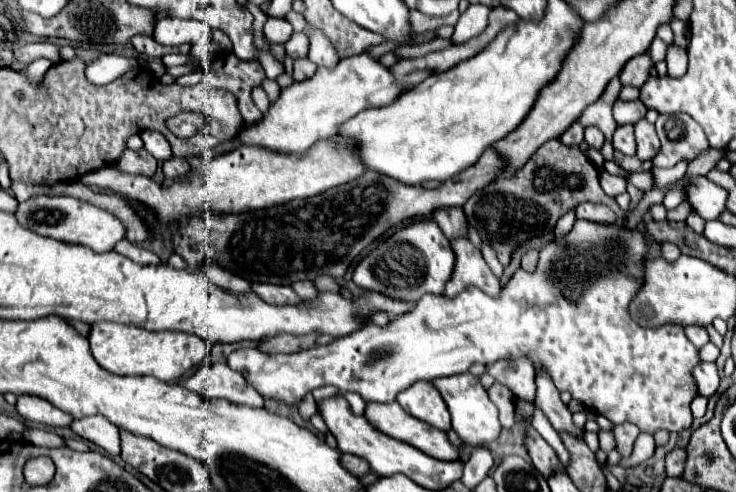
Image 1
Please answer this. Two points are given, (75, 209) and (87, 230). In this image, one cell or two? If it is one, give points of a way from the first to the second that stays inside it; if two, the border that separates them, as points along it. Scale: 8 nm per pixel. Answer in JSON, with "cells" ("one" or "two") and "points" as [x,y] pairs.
{"cells":"one","points":[[80,219]]}

